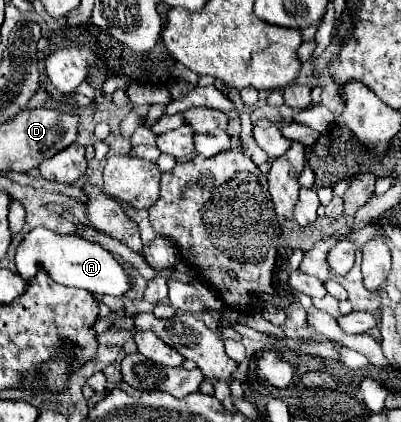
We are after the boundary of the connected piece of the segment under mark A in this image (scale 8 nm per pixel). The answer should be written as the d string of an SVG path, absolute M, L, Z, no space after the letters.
M42 226L28 232L16 250L16 270L22 280L28 282L32 276L36 276L40 268L48 270L58 284L84 288L94 296L122 296L132 288L132 276L128 274L128 270L124 270L124 266L100 244L80 236L62 236Z

